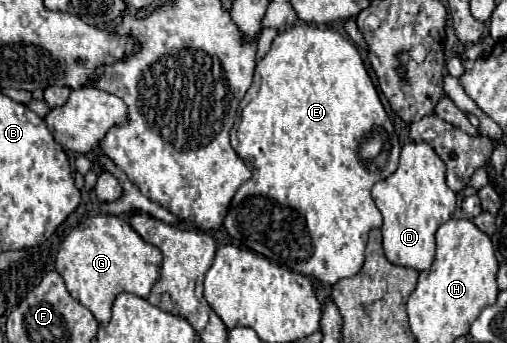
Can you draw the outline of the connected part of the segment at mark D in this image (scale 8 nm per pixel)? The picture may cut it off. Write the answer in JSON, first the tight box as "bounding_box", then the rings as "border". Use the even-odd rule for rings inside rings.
{"bounding_box":[372,141,456,271],"border":[[[424,141],[406,143],[400,151],[400,165],[398,165],[396,173],[384,181],[378,181],[372,187],[372,199],[384,217],[384,223],[380,229],[382,229],[382,237],[384,237],[386,259],[394,265],[412,267],[416,271],[428,269],[432,265],[434,253],[436,253],[434,233],[442,223],[446,223],[454,215],[454,209],[456,209],[456,193],[446,185],[446,165],[442,163],[442,159],[438,159],[436,151]]]}

